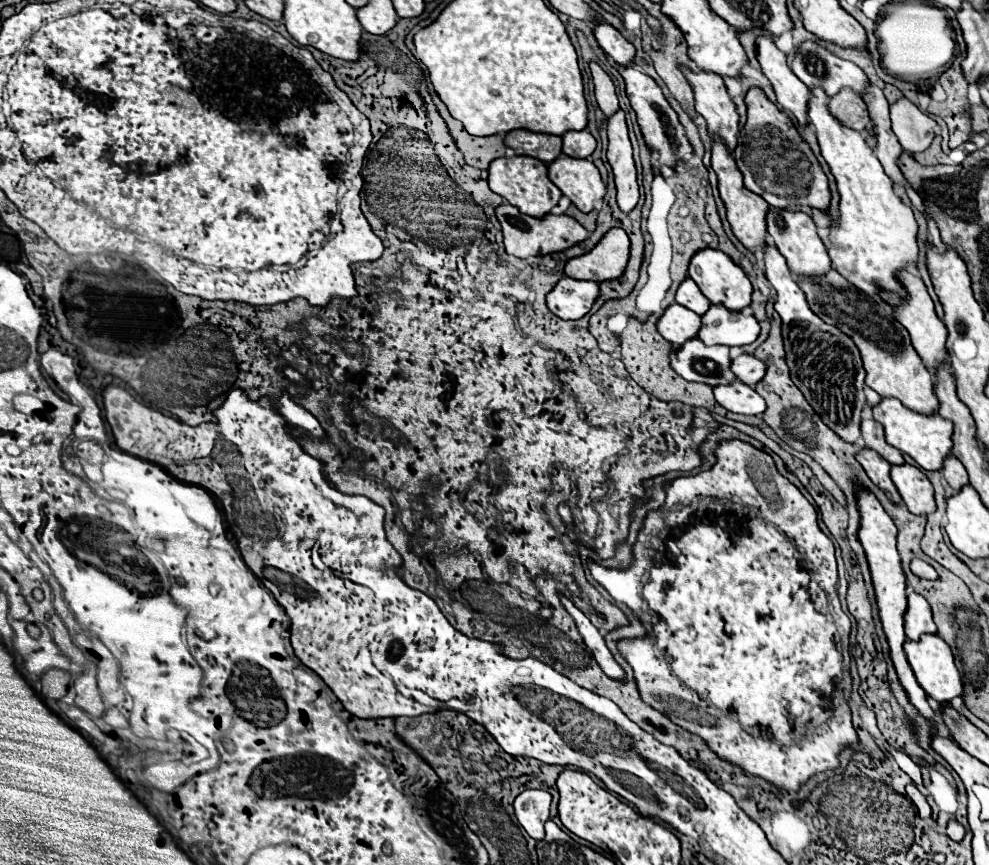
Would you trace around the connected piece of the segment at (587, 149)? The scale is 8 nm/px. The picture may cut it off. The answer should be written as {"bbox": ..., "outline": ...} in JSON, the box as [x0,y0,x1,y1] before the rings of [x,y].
{"bbox":[562,131,596,157],"outline":[[[570,131],[568,135],[562,137],[564,141],[564,155],[570,157],[590,157],[592,151],[596,149],[596,139],[586,131]]]}

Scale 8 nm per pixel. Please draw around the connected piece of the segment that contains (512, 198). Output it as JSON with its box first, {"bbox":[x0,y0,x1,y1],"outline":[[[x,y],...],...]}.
{"bbox":[488,155,562,217],"outline":[[[514,155],[514,157],[498,157],[492,161],[488,167],[488,183],[490,189],[498,195],[502,195],[508,203],[516,205],[522,213],[532,215],[532,217],[542,217],[552,211],[552,207],[558,203],[562,197],[560,189],[548,179],[546,165],[542,161],[536,161],[534,157],[524,157],[524,155]]]}

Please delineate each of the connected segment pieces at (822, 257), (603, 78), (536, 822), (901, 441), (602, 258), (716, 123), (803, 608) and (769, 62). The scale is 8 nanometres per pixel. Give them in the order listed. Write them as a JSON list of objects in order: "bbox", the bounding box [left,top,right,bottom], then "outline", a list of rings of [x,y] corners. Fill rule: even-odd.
[{"bbox":[768,211,832,279],"outline":[[[772,211],[768,213],[768,235],[772,237],[774,245],[778,247],[778,251],[786,257],[788,267],[794,275],[806,277],[806,279],[816,279],[816,277],[824,277],[828,273],[828,269],[832,269],[832,259],[828,255],[828,249],[824,245],[824,241],[818,237],[816,233],[816,225],[812,221],[810,215],[800,215],[802,211]]]},{"bbox":[590,63,620,117],"outline":[[[590,63],[590,71],[592,71],[592,79],[594,79],[594,95],[596,95],[598,107],[602,109],[604,117],[610,117],[612,113],[620,111],[614,83],[596,63]]]},{"bbox":[514,789,552,841],"outline":[[[526,789],[514,801],[520,825],[536,841],[544,837],[544,823],[550,819],[550,803],[552,795],[544,789]]]},{"bbox":[874,399,968,491],"outline":[[[882,399],[878,405],[874,405],[874,419],[878,423],[882,423],[884,431],[886,431],[886,441],[896,447],[898,451],[910,455],[924,471],[934,471],[934,469],[942,469],[944,479],[950,483],[950,487],[954,491],[958,491],[960,487],[964,487],[968,483],[968,473],[964,469],[964,465],[950,455],[952,449],[952,423],[942,419],[940,415],[920,415],[910,411],[908,407],[904,407],[898,399]],[[944,461],[944,467],[942,467]]]},{"bbox":[564,227,630,281],"outline":[[[612,227],[604,237],[580,257],[572,257],[566,261],[564,273],[572,279],[588,279],[588,281],[606,281],[618,279],[628,263],[630,241],[622,227]]]},{"bbox":[682,67,740,151],"outline":[[[686,67],[682,71],[694,89],[696,111],[706,119],[710,137],[722,139],[722,143],[730,151],[734,151],[740,135],[740,125],[738,125],[736,105],[732,103],[722,77],[706,71],[694,73],[694,71],[688,71]]]},{"bbox":[588,439,858,791],"outline":[[[724,439],[724,441],[720,441],[720,443],[718,443],[718,445],[716,445],[716,449],[714,449],[714,457],[716,457],[716,463],[714,463],[714,465],[712,465],[712,467],[710,467],[710,469],[708,469],[708,471],[700,471],[700,473],[698,473],[698,475],[686,475],[686,477],[676,477],[676,479],[672,479],[672,481],[668,481],[668,483],[666,483],[666,485],[664,485],[664,491],[666,491],[666,500],[665,500],[665,505],[664,505],[664,506],[663,506],[663,507],[661,507],[661,508],[660,508],[660,509],[658,509],[658,510],[656,510],[656,511],[650,511],[650,512],[649,512],[649,513],[648,513],[648,514],[647,514],[647,517],[646,517],[646,518],[645,518],[645,520],[644,520],[644,526],[643,526],[643,527],[642,527],[642,528],[641,528],[641,530],[640,530],[640,531],[639,531],[639,533],[638,533],[638,537],[637,537],[637,541],[636,541],[636,543],[634,543],[634,547],[632,547],[632,549],[634,549],[634,559],[632,559],[632,565],[630,565],[630,567],[626,567],[626,569],[614,569],[614,567],[604,567],[604,565],[600,565],[600,563],[598,563],[598,561],[596,561],[596,559],[588,559],[588,567],[590,567],[590,571],[592,571],[592,577],[594,577],[594,579],[596,579],[596,581],[598,581],[598,583],[600,583],[600,585],[602,585],[602,587],[604,587],[604,589],[606,589],[606,591],[608,591],[608,593],[610,593],[610,597],[612,597],[612,599],[614,599],[614,601],[620,601],[620,603],[624,603],[624,605],[626,605],[626,607],[628,607],[628,609],[630,609],[630,611],[632,611],[632,613],[636,613],[636,615],[638,615],[638,617],[640,617],[640,619],[642,619],[642,625],[644,625],[644,629],[646,629],[646,631],[648,631],[648,633],[646,633],[646,637],[640,637],[640,639],[620,639],[620,641],[618,641],[618,651],[620,651],[620,653],[622,653],[622,655],[624,655],[624,659],[626,659],[626,661],[628,661],[628,665],[630,665],[630,667],[632,667],[632,669],[634,669],[634,679],[636,679],[636,685],[638,685],[638,693],[640,693],[640,697],[642,697],[642,701],[646,701],[646,705],[650,705],[650,707],[654,707],[654,709],[656,709],[656,711],[662,711],[662,713],[664,713],[664,715],[666,715],[666,717],[668,717],[668,719],[670,719],[670,721],[672,721],[672,723],[676,723],[676,725],[678,725],[678,727],[682,727],[682,729],[686,729],[686,731],[690,731],[690,733],[694,733],[694,735],[698,735],[698,737],[700,737],[700,739],[704,739],[704,741],[706,741],[706,745],[708,745],[708,747],[710,747],[710,749],[712,749],[712,751],[714,751],[714,753],[716,753],[716,755],[718,755],[718,757],[720,757],[720,759],[724,759],[724,761],[728,761],[728,763],[732,763],[732,765],[736,765],[736,767],[740,767],[740,769],[744,769],[744,771],[746,771],[746,773],[750,773],[750,775],[756,775],[756,777],[762,777],[762,779],[764,779],[764,781],[768,781],[768,783],[772,783],[772,785],[774,785],[774,787],[780,787],[780,789],[788,789],[788,791],[798,791],[798,789],[800,789],[800,787],[802,787],[802,785],[804,785],[804,783],[806,783],[806,781],[808,781],[808,779],[812,779],[812,777],[814,777],[814,775],[818,775],[818,773],[824,773],[824,771],[834,771],[834,769],[838,769],[838,767],[840,767],[840,753],[842,753],[842,751],[844,751],[844,749],[850,749],[850,747],[854,747],[854,745],[856,745],[856,743],[858,743],[858,733],[856,733],[856,729],[854,729],[854,725],[852,725],[852,713],[850,713],[850,705],[848,705],[848,701],[850,701],[850,691],[844,691],[844,689],[850,689],[850,687],[852,687],[852,677],[850,677],[850,671],[848,671],[848,665],[850,665],[850,655],[848,655],[848,649],[850,649],[850,647],[848,647],[848,641],[846,641],[846,643],[844,643],[844,639],[850,639],[850,617],[848,617],[848,615],[844,615],[844,611],[842,611],[842,607],[840,607],[840,599],[838,599],[838,593],[836,593],[836,581],[838,581],[838,571],[836,571],[836,559],[834,559],[834,547],[832,547],[832,541],[830,541],[830,539],[828,539],[828,537],[826,537],[826,535],[824,535],[824,533],[822,533],[822,529],[820,529],[820,527],[818,527],[818,513],[816,513],[816,507],[814,507],[814,505],[810,505],[810,503],[808,503],[808,501],[806,501],[806,497],[804,497],[804,495],[802,495],[802,493],[800,493],[800,489],[798,489],[798,487],[796,487],[796,485],[794,485],[794,483],[790,483],[790,481],[788,481],[788,479],[786,479],[786,477],[782,477],[782,475],[780,475],[780,473],[778,473],[778,469],[776,469],[776,465],[774,465],[774,459],[772,459],[772,457],[770,457],[770,455],[768,455],[768,453],[766,453],[766,451],[762,451],[762,449],[758,449],[758,447],[754,447],[754,445],[752,445],[752,443],[748,443],[748,441],[742,441],[742,439]],[[704,497],[716,497],[716,499],[736,499],[736,501],[714,501],[714,499],[704,499]],[[694,499],[704,499],[704,501],[698,501],[698,505],[700,505],[700,507],[698,507],[698,509],[692,509],[692,507],[690,507],[690,505],[688,505],[688,507],[686,507],[686,505],[682,505],[682,503],[692,503],[692,501],[694,501]],[[738,501],[742,501],[742,503],[746,503],[746,505],[750,505],[750,507],[756,507],[756,509],[760,509],[760,515],[762,515],[762,517],[764,517],[764,519],[766,519],[766,521],[770,521],[770,523],[774,523],[774,525],[776,525],[776,527],[780,527],[780,531],[784,531],[784,533],[786,533],[786,535],[788,535],[788,537],[792,537],[792,541],[794,541],[794,545],[796,545],[796,547],[800,547],[800,543],[812,543],[812,549],[800,549],[800,551],[798,551],[798,549],[796,549],[796,547],[794,547],[794,545],[792,545],[792,541],[788,541],[788,539],[762,539],[762,537],[754,537],[754,535],[752,535],[752,531],[750,531],[750,529],[748,529],[748,527],[746,527],[746,517],[748,517],[748,513],[750,513],[750,509],[748,509],[748,507],[746,507],[746,505],[742,505],[742,503],[738,503]],[[654,551],[656,551],[656,557],[651,557],[651,554],[652,554],[652,553],[653,553],[653,552],[654,552]],[[704,717],[718,717],[718,721],[716,721],[716,723],[714,723],[714,725],[702,725],[702,723],[696,723],[696,721],[694,721],[694,719],[704,719]],[[828,717],[830,717],[830,731],[826,731],[826,729],[822,729],[822,731],[820,731],[820,733],[822,733],[822,735],[814,735],[814,731],[816,731],[816,725],[824,725],[824,721],[828,721]]]},{"bbox":[758,37,810,127],"outline":[[[758,37],[758,61],[764,75],[774,85],[778,105],[796,117],[800,127],[808,125],[808,93],[810,89],[792,73],[786,55],[774,45],[770,37]]]}]

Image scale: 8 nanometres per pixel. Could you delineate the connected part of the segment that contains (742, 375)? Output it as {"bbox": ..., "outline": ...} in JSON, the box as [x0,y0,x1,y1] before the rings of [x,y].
{"bbox":[730,353,766,385],"outline":[[[746,353],[732,359],[730,369],[746,385],[756,385],[766,373],[766,365],[760,359],[756,359],[754,355],[746,355]]]}

